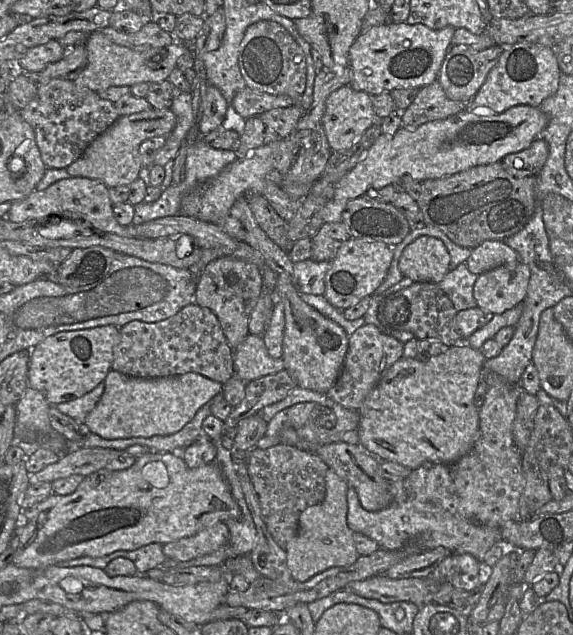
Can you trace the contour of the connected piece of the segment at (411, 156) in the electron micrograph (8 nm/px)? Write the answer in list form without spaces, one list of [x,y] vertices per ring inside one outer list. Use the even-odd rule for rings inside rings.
[[[517,105],[502,113],[490,115],[461,111],[446,119],[427,122],[413,130],[400,127],[393,136],[381,134],[365,157],[338,181],[332,199],[321,211],[321,217],[325,223],[339,222],[350,200],[387,185],[399,185],[403,178],[422,182],[500,162],[508,154],[527,149],[539,138],[547,123],[548,116],[539,108]]]

